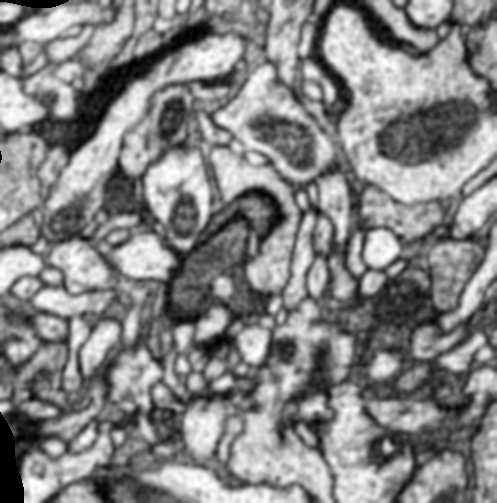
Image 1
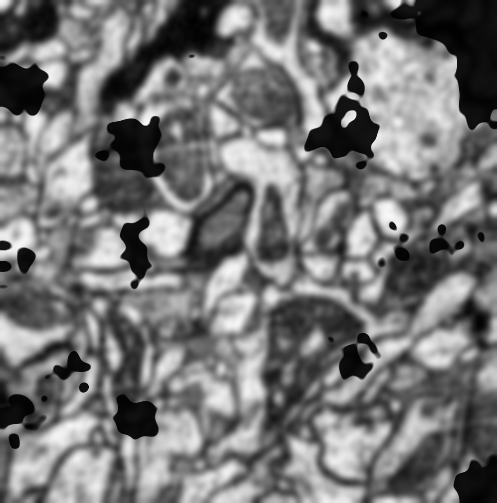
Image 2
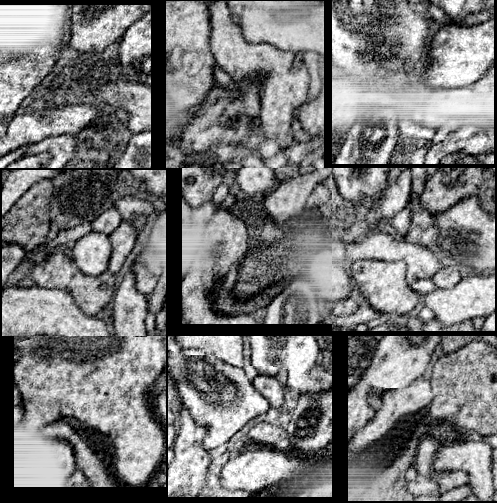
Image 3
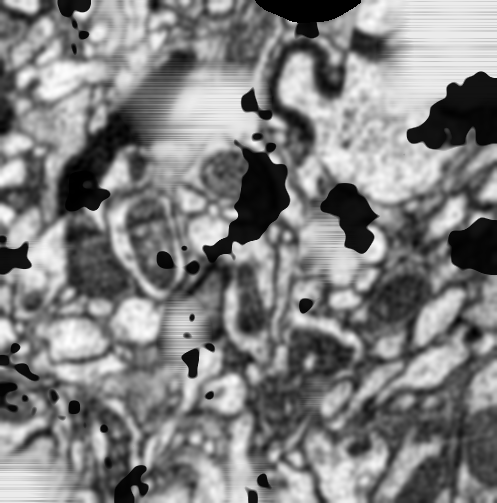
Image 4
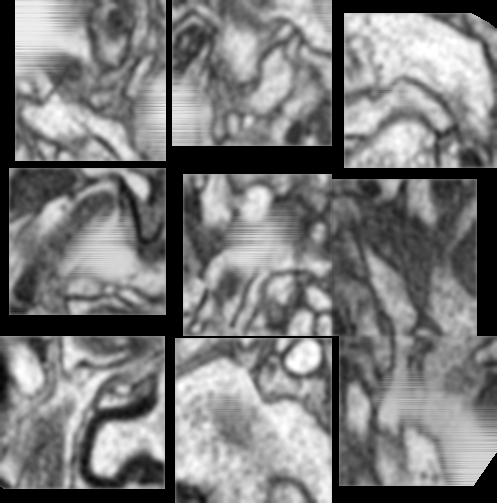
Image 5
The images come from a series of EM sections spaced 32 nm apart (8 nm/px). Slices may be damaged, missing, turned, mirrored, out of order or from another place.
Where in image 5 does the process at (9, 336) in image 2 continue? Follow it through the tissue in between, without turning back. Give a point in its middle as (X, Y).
(62, 60)

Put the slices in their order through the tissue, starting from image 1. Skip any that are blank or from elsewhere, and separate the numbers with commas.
1, 3, 5, 4, 2

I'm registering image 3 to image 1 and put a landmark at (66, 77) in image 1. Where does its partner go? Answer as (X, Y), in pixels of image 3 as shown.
(420, 480)

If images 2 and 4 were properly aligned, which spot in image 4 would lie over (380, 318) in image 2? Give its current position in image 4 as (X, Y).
(370, 343)

